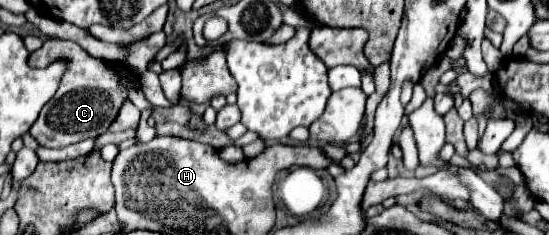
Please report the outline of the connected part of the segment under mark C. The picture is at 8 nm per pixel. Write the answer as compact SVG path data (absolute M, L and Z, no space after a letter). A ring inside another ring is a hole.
M48 37L40 49L30 53L28 63L32 67L36 65L48 65L56 57L68 57L70 67L68 73L64 73L60 81L58 93L44 105L40 111L40 117L30 127L30 135L42 145L42 147L66 147L72 143L78 143L82 139L94 139L108 131L108 127L114 123L114 119L120 113L120 107L124 101L128 101L130 85L138 81L136 73L126 65L114 65L104 59L96 59L90 53L86 53L78 43L66 41L60 37Z

